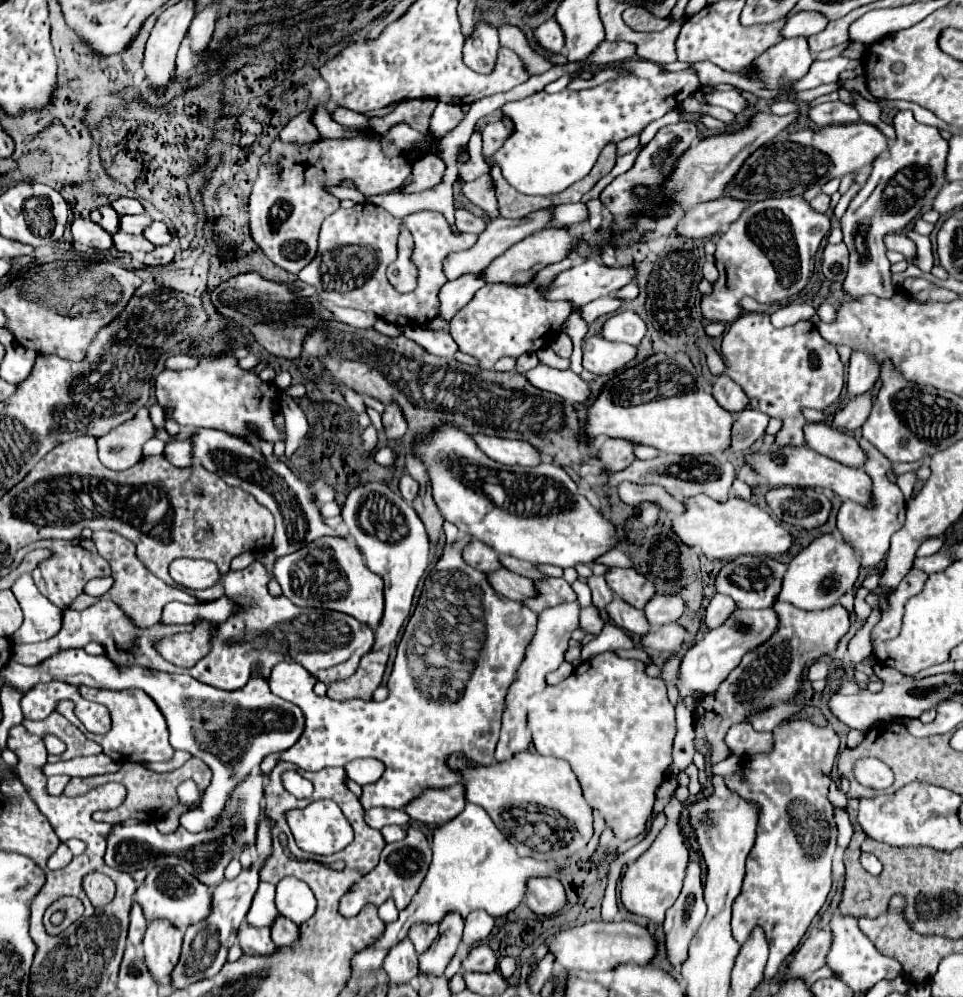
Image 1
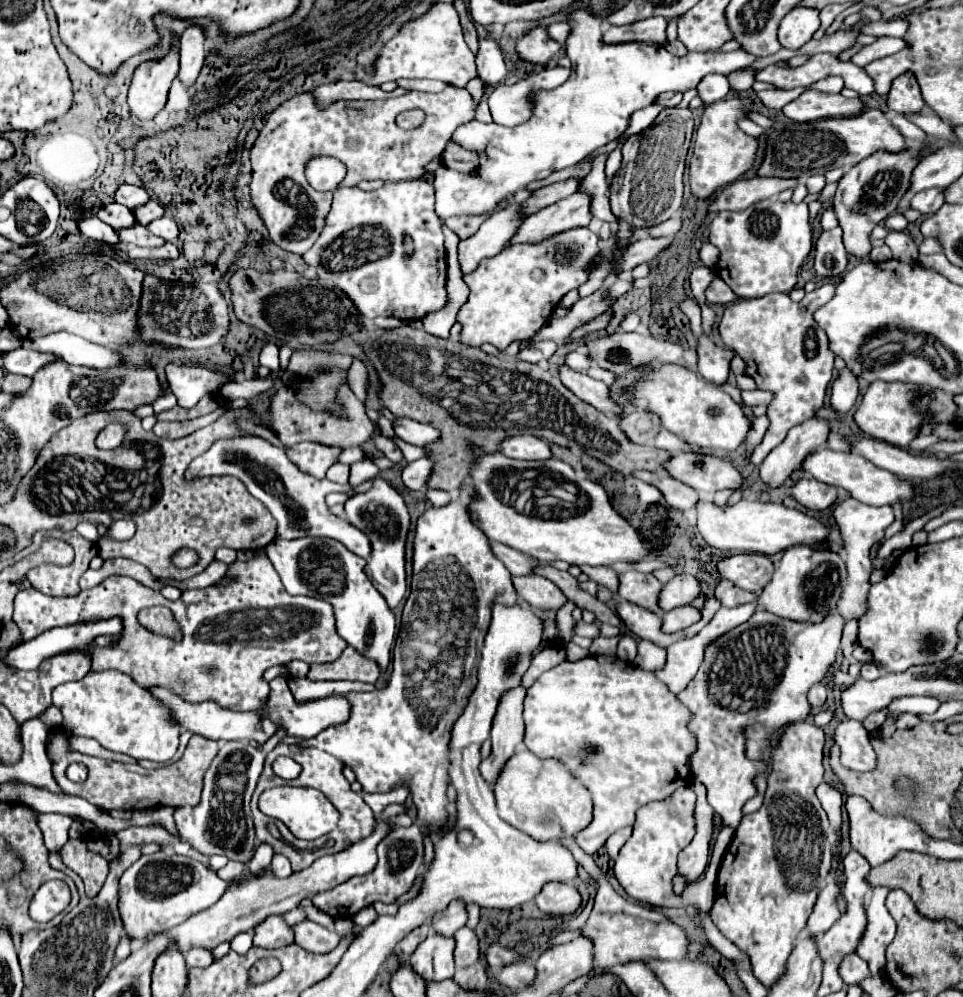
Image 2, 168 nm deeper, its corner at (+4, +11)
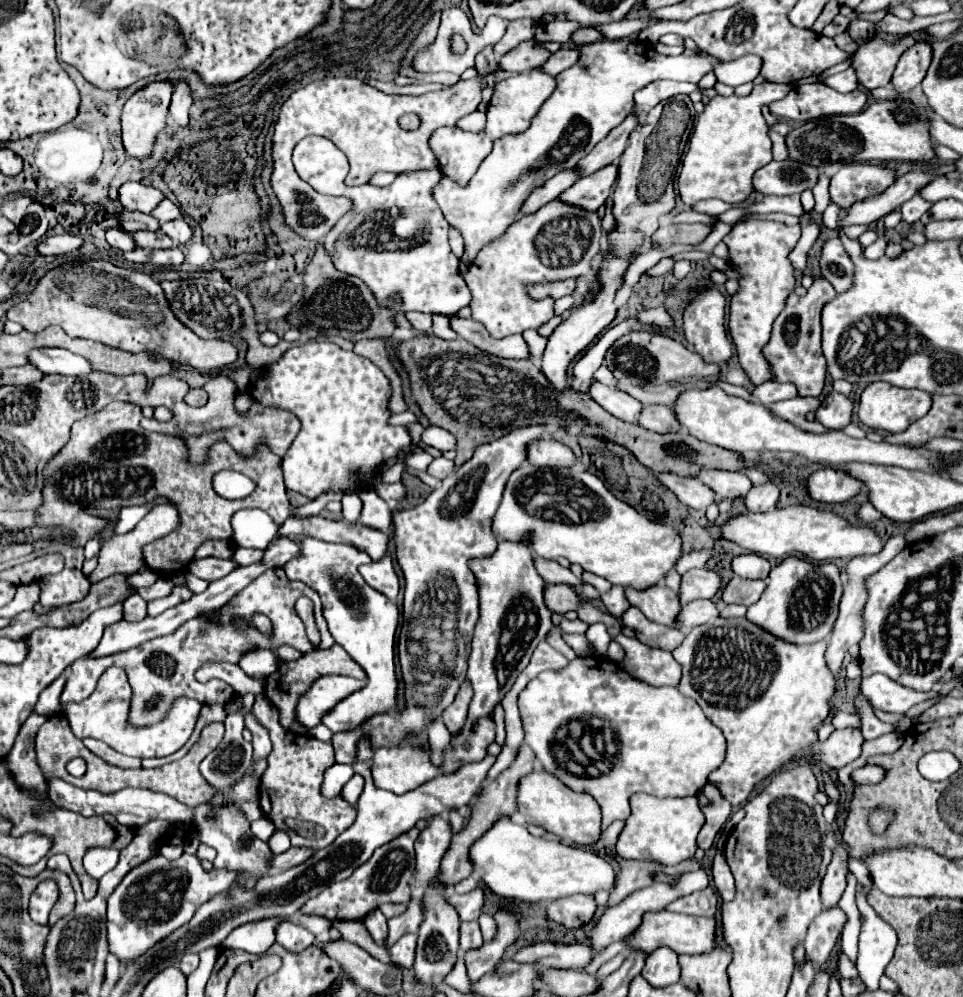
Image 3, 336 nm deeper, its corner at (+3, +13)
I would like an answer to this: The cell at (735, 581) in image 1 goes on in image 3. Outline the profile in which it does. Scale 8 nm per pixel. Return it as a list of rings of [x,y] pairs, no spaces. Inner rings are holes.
[[[742,554],[734,558],[732,570],[740,578],[750,578],[750,580],[766,578],[770,574],[770,562],[758,554]]]

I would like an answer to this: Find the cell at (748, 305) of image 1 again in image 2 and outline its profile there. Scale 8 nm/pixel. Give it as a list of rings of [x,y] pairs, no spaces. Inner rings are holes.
[[[719,276],[713,278],[713,282],[709,284],[705,294],[707,294],[707,302],[709,304],[729,304],[729,302],[737,300],[735,293],[731,292],[731,288]]]

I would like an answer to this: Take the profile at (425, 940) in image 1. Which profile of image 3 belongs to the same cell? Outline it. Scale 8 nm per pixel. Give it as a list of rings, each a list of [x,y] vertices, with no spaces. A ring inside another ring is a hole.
[[[404,934],[390,948],[392,964],[400,964],[404,968],[412,968],[412,964],[414,964],[414,950],[416,950],[416,938],[418,938],[418,934]]]

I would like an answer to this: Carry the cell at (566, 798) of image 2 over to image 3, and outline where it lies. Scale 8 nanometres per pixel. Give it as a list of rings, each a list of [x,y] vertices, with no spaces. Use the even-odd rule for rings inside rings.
[[[530,772],[518,786],[518,814],[574,846],[590,846],[600,838],[600,806],[590,794],[576,794],[548,772]]]

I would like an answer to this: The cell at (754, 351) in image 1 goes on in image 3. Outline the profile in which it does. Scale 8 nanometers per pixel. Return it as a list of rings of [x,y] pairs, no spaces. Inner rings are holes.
[[[814,276],[814,284],[804,296],[790,294],[784,310],[774,320],[774,334],[764,348],[764,356],[770,360],[776,382],[796,384],[800,396],[820,396],[826,380],[826,360],[820,350],[820,312],[824,304],[836,298],[836,290],[822,276]]]

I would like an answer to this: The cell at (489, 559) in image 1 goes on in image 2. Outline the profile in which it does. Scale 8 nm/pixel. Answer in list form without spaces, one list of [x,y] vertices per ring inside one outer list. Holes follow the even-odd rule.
[[[491,542],[491,552],[505,564],[505,568],[511,572],[511,576],[531,574],[531,568],[535,564],[539,564],[535,558],[529,558],[529,556],[521,554],[519,550],[507,548],[505,544],[499,544],[499,542]]]

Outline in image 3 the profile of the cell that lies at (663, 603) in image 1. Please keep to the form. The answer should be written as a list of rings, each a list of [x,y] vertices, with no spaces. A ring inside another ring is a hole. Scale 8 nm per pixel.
[[[706,568],[700,570],[688,570],[682,576],[682,586],[680,586],[680,600],[682,604],[698,598],[714,598],[716,592],[722,586],[722,578]]]

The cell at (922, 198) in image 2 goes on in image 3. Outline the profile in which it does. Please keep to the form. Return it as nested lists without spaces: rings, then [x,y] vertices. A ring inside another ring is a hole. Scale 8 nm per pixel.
[[[916,196],[916,198],[908,200],[908,202],[900,208],[900,212],[902,212],[902,220],[908,222],[908,224],[914,224],[916,220],[920,220],[920,216],[922,216],[924,212],[928,212],[930,206],[932,206],[930,202],[926,202],[924,198]]]

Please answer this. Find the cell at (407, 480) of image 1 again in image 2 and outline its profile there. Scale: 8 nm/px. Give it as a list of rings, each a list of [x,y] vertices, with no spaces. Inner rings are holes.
[[[419,458],[415,462],[409,462],[403,468],[403,484],[409,490],[423,490],[429,474],[431,474],[431,466],[433,462],[429,462],[427,458]]]

